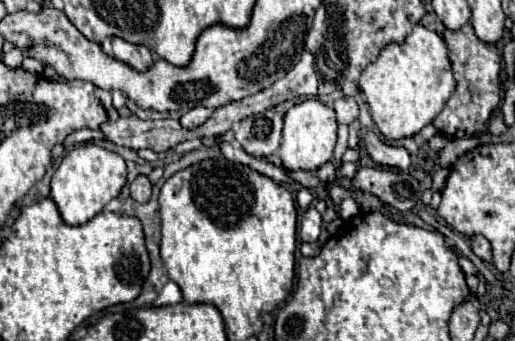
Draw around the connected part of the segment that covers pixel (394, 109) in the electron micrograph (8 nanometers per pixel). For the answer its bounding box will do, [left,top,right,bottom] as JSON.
[358,25,456,139]

